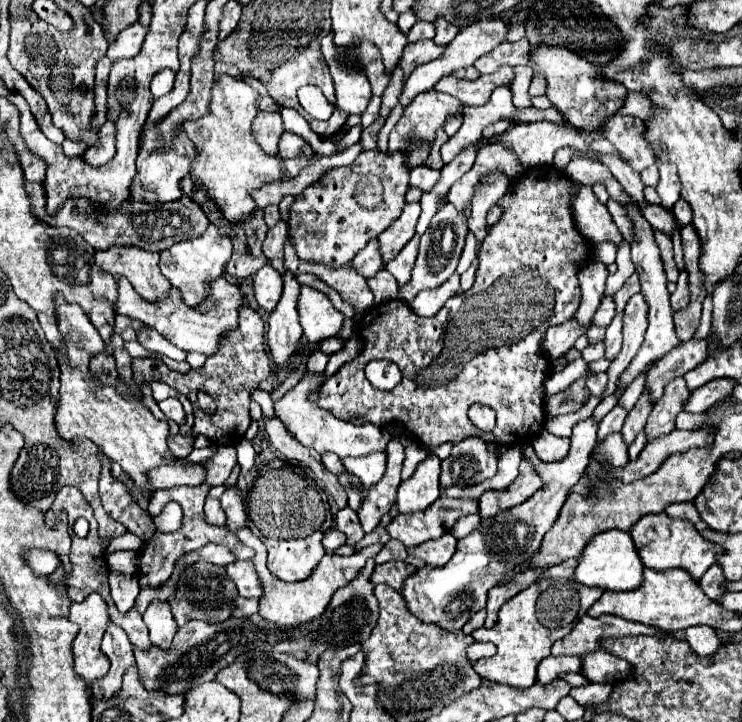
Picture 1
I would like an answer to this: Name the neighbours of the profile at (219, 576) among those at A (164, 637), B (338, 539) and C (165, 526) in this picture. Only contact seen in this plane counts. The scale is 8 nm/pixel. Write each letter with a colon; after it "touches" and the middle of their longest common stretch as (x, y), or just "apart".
A: touches (172, 614)
B: apart
C: apart

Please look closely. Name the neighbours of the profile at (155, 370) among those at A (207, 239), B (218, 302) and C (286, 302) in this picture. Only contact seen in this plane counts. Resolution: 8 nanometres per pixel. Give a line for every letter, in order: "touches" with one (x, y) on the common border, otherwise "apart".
A: apart
B: touches (228, 328)
C: touches (266, 346)

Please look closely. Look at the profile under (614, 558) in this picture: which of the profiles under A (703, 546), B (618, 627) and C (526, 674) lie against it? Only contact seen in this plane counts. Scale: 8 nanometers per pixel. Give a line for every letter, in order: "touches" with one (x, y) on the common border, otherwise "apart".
A: touches (636, 549)
B: apart
C: touches (587, 585)

